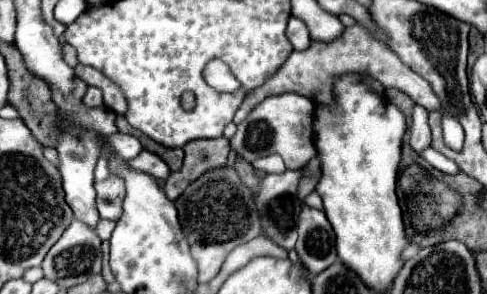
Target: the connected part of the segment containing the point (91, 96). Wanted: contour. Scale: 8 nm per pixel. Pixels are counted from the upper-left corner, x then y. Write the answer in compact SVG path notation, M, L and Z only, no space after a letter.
M88 87L88 91L86 91L86 95L84 95L84 99L82 99L88 107L100 107L100 105L104 105L102 103L102 91L98 89L98 87Z

